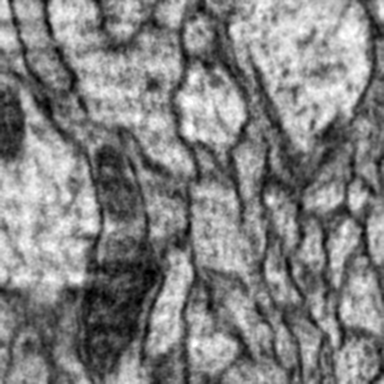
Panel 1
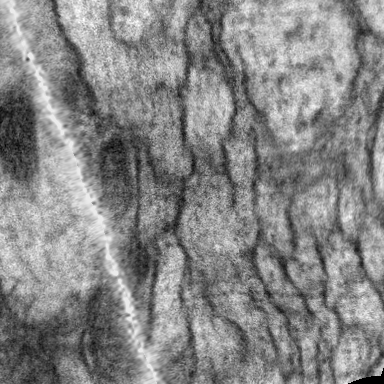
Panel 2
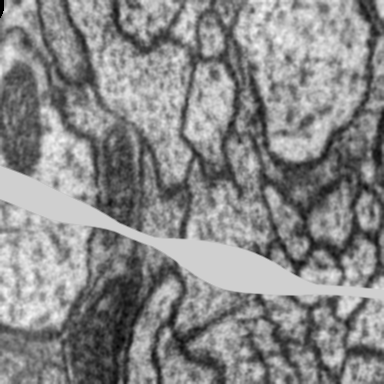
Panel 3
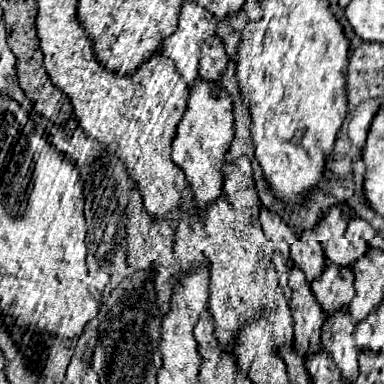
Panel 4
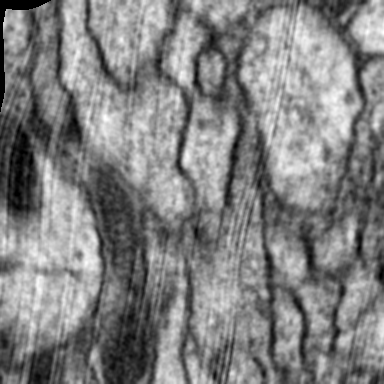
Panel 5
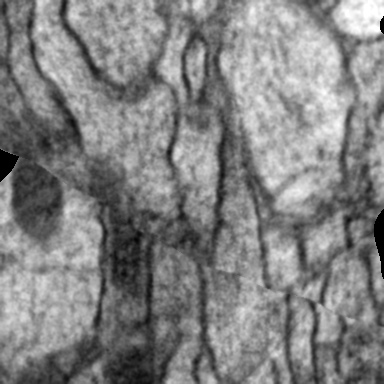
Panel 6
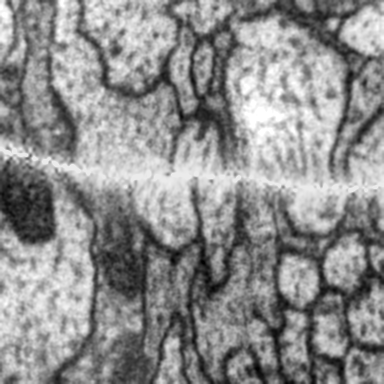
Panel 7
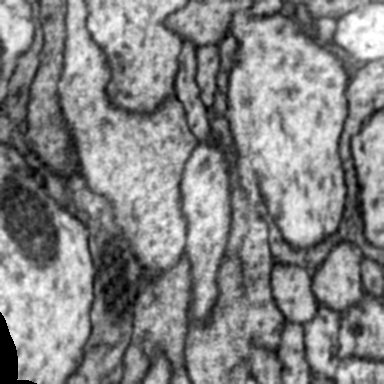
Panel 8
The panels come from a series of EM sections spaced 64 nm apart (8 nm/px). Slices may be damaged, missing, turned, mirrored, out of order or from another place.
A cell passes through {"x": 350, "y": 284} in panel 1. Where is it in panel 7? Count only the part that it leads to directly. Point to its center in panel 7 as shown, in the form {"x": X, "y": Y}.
{"x": 381, "y": 370}

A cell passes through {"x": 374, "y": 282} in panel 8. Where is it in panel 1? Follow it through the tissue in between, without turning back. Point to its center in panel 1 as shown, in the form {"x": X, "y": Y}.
{"x": 358, "y": 192}

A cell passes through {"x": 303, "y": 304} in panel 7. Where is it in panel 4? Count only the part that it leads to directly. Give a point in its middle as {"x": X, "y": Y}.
{"x": 307, "y": 252}

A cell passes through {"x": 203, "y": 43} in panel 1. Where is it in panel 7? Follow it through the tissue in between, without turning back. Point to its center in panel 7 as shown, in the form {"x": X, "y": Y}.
{"x": 204, "y": 57}

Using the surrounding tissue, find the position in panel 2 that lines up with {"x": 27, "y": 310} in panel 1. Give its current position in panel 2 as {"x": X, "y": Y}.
{"x": 28, "y": 316}

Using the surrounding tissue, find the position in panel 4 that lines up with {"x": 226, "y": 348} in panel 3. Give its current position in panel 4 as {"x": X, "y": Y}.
{"x": 260, "y": 346}

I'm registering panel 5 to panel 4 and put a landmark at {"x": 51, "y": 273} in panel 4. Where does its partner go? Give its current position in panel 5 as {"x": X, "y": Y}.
{"x": 64, "y": 266}

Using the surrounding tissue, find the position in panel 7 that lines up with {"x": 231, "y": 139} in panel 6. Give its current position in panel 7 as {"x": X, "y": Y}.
{"x": 235, "y": 130}

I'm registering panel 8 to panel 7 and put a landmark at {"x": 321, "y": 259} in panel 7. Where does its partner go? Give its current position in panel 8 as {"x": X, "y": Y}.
{"x": 312, "y": 263}

